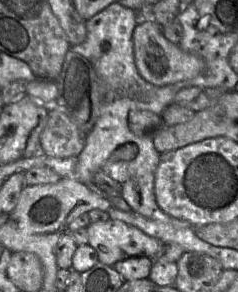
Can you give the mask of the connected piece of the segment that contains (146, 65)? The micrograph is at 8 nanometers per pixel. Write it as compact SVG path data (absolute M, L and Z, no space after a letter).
M153 20L137 24L133 32L133 52L139 74L149 83L166 86L192 79L205 70L204 61L197 55L185 52L179 46L167 40Z

